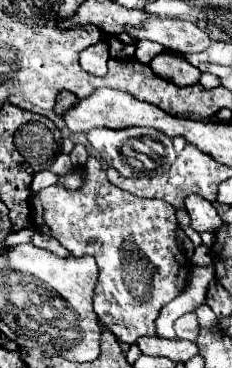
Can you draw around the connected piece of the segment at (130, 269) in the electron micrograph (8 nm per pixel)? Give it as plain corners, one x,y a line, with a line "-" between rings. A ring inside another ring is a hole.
88,158
86,164
84,164
84,184
76,190
68,190
64,188
62,184
56,184
56,186
50,186
50,188
42,188
34,194
32,198
32,208
34,208
34,224
40,232
56,238
72,256
94,256
96,258
96,264
98,264
98,280
96,280
96,286
94,286
94,296
92,296
92,302
94,302
94,312
100,316
100,322
102,326
110,328
116,338
120,342
134,342
136,338
140,336
156,336
156,318
160,314
160,308
164,304
168,304
170,300
174,300
178,294
184,292
186,288
186,280
188,280
188,274
190,274
190,260
186,258
186,254
180,250
178,242
176,242
176,230
178,230
178,220
176,220
176,212
174,208
170,208
170,204
162,202
162,200
142,200
142,198
136,198
136,196
130,196
128,192
122,192
120,188
114,188
108,180
106,180
106,168
102,166
102,162
98,158

